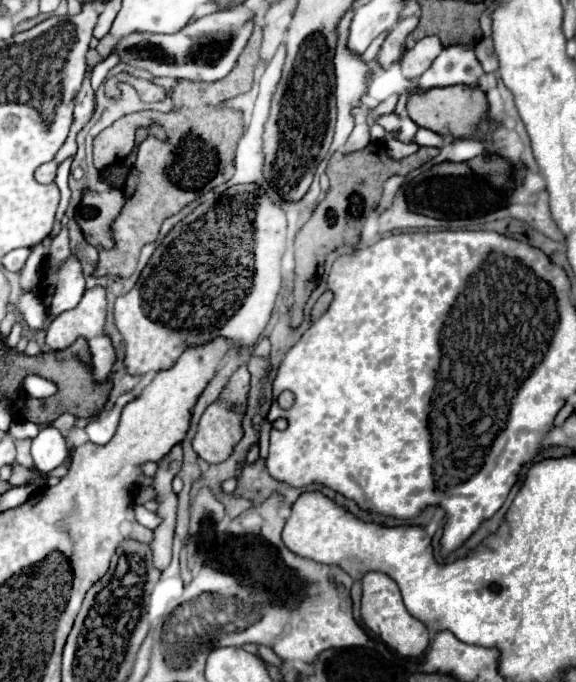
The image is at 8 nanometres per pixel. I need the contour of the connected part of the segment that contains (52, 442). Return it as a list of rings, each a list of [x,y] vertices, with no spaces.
[[[54,426],[42,428],[40,434],[32,440],[34,468],[38,468],[44,476],[58,468],[66,460],[66,456],[68,456],[66,440]]]

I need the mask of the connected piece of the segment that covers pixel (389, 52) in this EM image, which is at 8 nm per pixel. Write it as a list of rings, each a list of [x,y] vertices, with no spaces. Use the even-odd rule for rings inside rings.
[[[402,20],[398,22],[390,34],[386,36],[378,56],[376,56],[376,62],[382,66],[382,68],[390,68],[392,64],[400,64],[402,58],[404,58],[404,52],[406,52],[406,38],[408,34],[414,30],[416,26],[416,20]]]

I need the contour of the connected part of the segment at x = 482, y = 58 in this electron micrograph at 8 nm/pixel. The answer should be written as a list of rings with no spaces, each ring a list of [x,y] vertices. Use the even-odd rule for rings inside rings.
[[[484,38],[482,42],[478,42],[476,58],[482,64],[484,72],[496,72],[498,70],[498,56],[496,56],[494,40],[492,38]]]

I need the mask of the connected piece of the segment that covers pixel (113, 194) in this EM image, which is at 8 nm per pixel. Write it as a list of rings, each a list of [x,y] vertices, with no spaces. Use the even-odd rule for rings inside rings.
[[[110,188],[106,192],[90,192],[86,190],[82,194],[80,206],[76,208],[76,222],[86,238],[88,244],[96,248],[110,248],[110,224],[120,214],[124,206],[124,194],[116,188]]]

